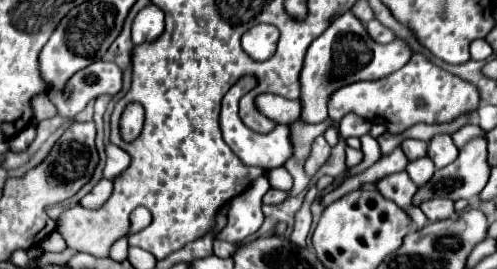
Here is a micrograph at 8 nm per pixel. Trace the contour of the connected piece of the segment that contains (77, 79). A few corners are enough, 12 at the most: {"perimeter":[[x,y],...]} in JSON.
{"perimeter":[[95,61],[69,79],[55,103],[59,117],[75,117],[95,95],[121,91],[123,71]]}

